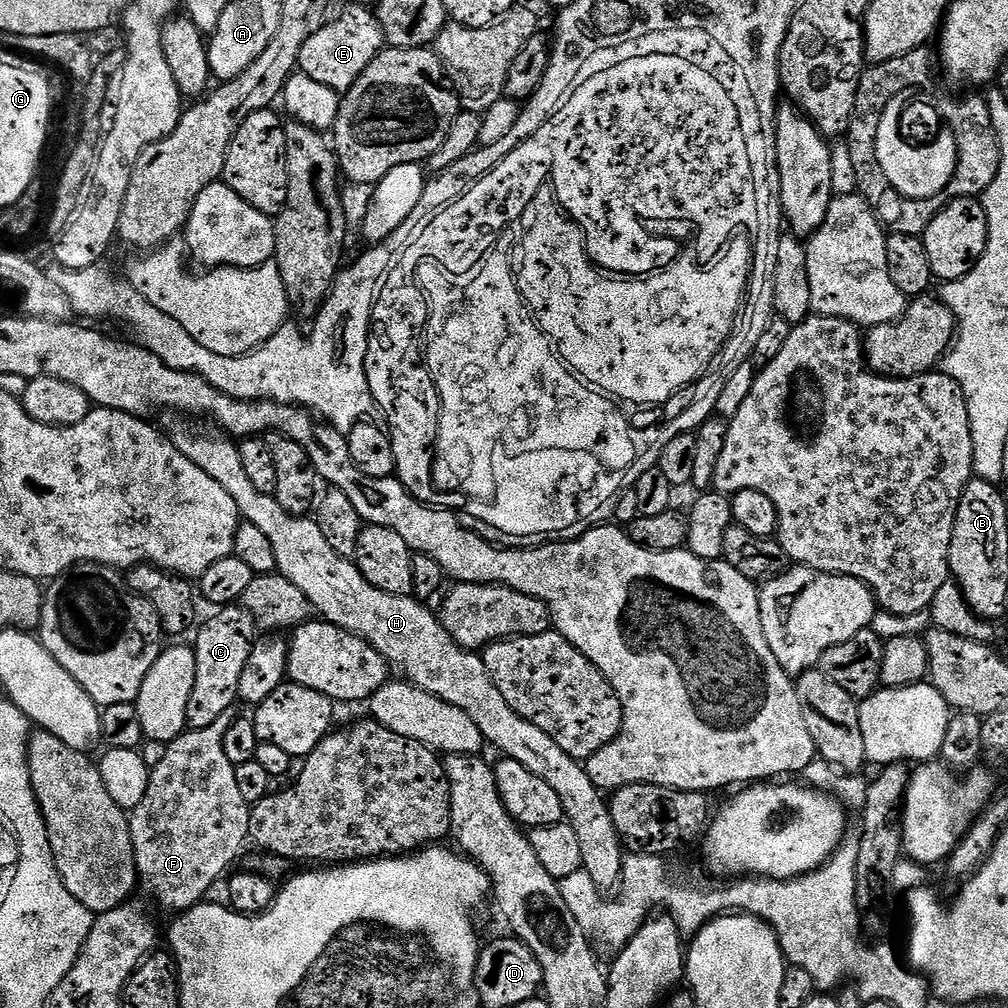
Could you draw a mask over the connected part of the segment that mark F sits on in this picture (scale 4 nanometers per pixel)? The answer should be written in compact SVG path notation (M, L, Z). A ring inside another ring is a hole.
M227 712L214 722L214 726L186 730L173 740L166 750L166 758L151 769L145 797L130 812L128 829L134 846L139 883L172 914L186 912L201 903L207 897L204 895L219 882L220 875L222 880L233 867L231 864L239 858L244 844L249 843L250 805L238 791L238 782L234 782L236 766L226 758L223 750L223 739L233 719L233 713Z

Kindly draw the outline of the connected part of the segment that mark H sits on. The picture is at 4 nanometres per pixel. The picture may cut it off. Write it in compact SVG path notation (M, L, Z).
M172 418L166 427L166 435L172 444L194 466L206 470L238 506L243 519L254 522L262 534L266 534L270 546L274 546L276 571L281 576L290 578L306 598L310 598L313 609L330 624L337 624L355 636L361 636L383 660L387 660L393 669L396 668L407 683L417 684L422 690L466 710L478 726L489 745L500 751L507 759L522 762L530 774L538 774L542 782L548 783L553 790L558 790L562 798L564 818L578 834L578 846L582 849L582 871L590 874L601 892L612 894L619 889L624 875L624 857L626 849L620 843L620 835L610 818L608 800L601 789L590 782L587 767L581 761L570 758L546 730L538 730L534 722L526 722L502 698L502 690L494 686L490 674L484 665L483 655L462 647L454 642L446 626L440 621L435 611L428 609L425 601L415 596L386 594L378 586L370 586L366 578L357 570L355 563L347 556L339 556L326 542L322 530L318 530L315 519L308 516L291 516L282 506L278 506L275 496L261 494L250 483L246 470L242 467L242 454L237 441L224 433L221 428L204 422L201 428L195 428L188 418Z

